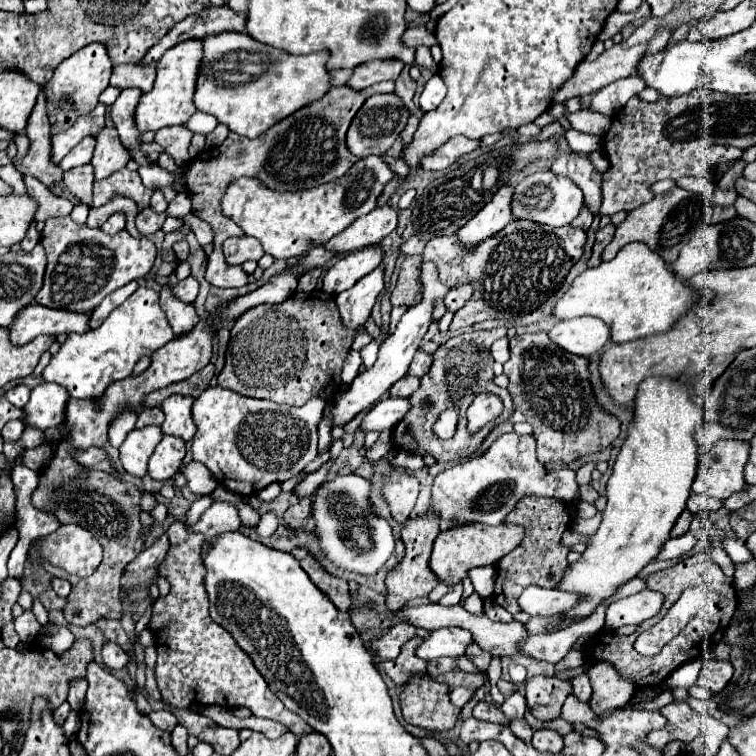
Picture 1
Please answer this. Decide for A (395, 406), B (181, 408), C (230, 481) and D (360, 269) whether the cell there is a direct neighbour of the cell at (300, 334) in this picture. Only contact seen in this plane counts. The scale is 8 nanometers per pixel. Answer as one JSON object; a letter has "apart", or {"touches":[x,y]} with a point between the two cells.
{"A":"apart","B":"apart","C":{"touches":[272,400]},"D":{"touches":[327,292]}}

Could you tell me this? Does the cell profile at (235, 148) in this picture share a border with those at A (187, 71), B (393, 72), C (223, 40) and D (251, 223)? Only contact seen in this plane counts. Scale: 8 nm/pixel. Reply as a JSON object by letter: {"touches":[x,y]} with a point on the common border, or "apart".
{"A":"apart","B":{"touches":[370,85]},"C":{"touches":[280,120]},"D":{"touches":[271,188]}}

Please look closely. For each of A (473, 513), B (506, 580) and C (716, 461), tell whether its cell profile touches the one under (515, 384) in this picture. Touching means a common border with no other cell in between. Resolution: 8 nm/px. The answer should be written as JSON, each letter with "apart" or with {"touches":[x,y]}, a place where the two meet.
{"A":{"touches":[536,453]},"B":"apart","C":"apart"}

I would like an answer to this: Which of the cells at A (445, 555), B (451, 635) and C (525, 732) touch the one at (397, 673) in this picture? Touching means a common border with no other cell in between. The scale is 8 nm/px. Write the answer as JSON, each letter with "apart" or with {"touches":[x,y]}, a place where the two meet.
{"A":"apart","B":{"touches":[417,654]},"C":"apart"}

